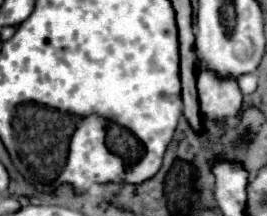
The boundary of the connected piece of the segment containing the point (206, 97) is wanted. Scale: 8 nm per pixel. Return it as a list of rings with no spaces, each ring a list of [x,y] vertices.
[[[201,66],[197,72],[197,92],[201,112],[209,118],[231,118],[241,110],[243,94],[235,78],[217,78],[213,70]]]

